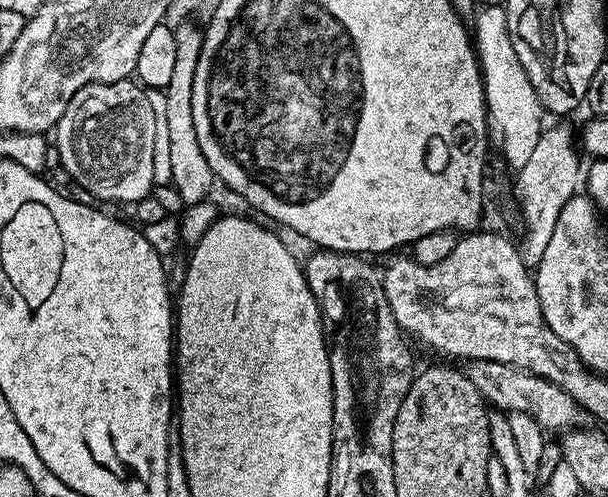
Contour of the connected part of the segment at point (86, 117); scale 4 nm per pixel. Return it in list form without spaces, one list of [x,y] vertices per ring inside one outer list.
[[[129,78],[116,81],[114,84],[108,83],[90,83],[87,87],[80,89],[78,93],[71,99],[71,103],[64,110],[64,115],[60,117],[60,121],[56,126],[56,134],[58,133],[58,159],[62,162],[62,167],[87,191],[90,195],[95,195],[98,199],[107,199],[110,203],[138,203],[150,191],[150,186],[154,183],[154,150],[160,147],[160,115],[154,112],[154,107],[150,104],[150,99],[145,95],[147,92],[143,90],[137,82],[131,81]]]

